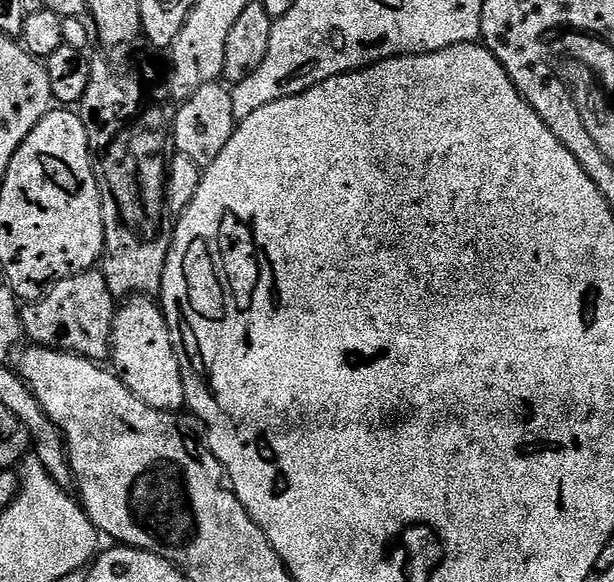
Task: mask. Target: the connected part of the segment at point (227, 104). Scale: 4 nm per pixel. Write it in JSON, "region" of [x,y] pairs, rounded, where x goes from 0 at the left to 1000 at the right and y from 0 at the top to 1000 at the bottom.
{"region":[[[363,143],[337,144],[329,155],[316,155],[316,162],[309,162],[292,184],[288,192],[285,187],[280,208],[280,247],[287,261],[303,265],[309,278],[331,292],[362,265],[362,258],[368,258],[368,244],[375,244],[384,229],[388,201],[378,160]]]}

